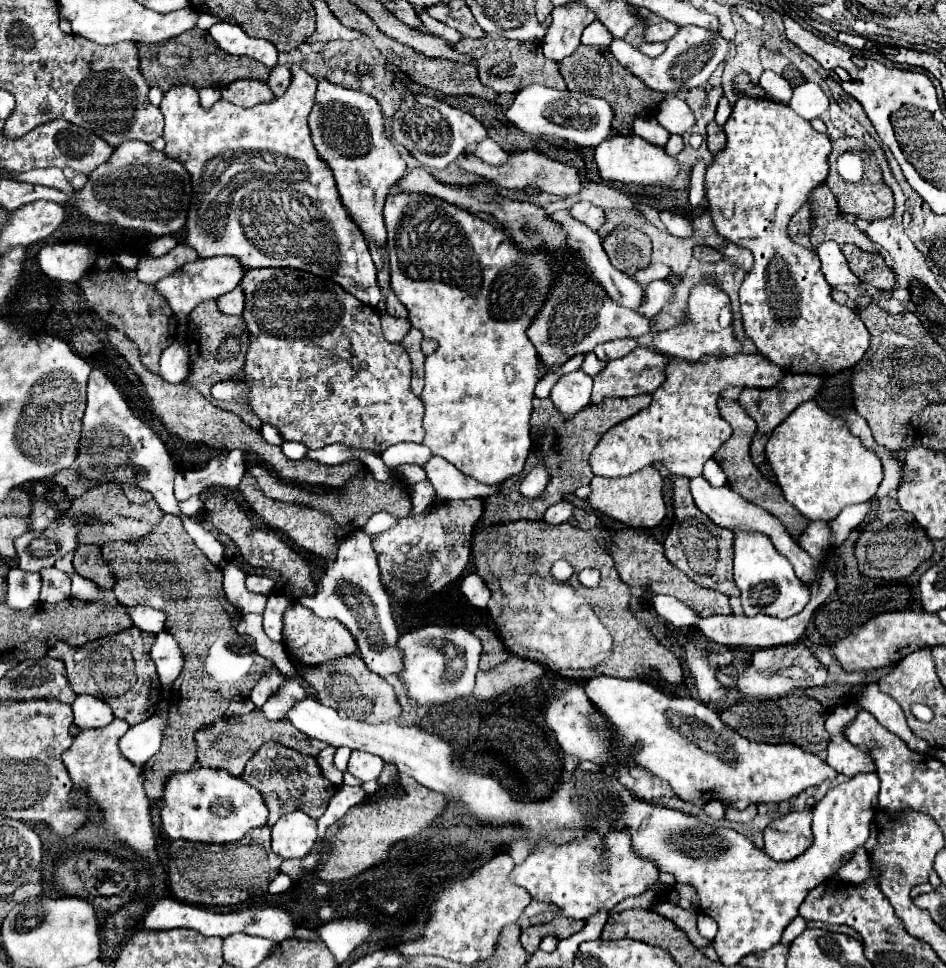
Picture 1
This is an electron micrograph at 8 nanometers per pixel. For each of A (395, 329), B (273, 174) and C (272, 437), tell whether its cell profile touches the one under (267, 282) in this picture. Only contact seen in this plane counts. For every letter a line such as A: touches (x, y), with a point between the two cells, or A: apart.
A: touches (383, 336)
B: touches (316, 275)
C: touches (276, 430)

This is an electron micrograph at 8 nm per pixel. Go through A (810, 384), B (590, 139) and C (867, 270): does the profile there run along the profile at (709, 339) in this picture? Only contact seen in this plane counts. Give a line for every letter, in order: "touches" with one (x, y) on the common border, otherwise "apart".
A: apart
B: apart
C: apart

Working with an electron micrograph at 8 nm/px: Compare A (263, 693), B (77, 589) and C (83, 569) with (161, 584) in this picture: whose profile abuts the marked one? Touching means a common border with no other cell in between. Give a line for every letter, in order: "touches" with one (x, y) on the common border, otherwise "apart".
A: touches (259, 679)
B: touches (115, 597)
C: touches (110, 566)

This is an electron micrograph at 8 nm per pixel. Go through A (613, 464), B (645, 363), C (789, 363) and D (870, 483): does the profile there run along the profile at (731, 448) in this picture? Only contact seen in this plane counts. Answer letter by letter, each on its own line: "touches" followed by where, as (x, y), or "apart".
A: touches (727, 423)
B: apart
C: apart
D: touches (791, 503)

